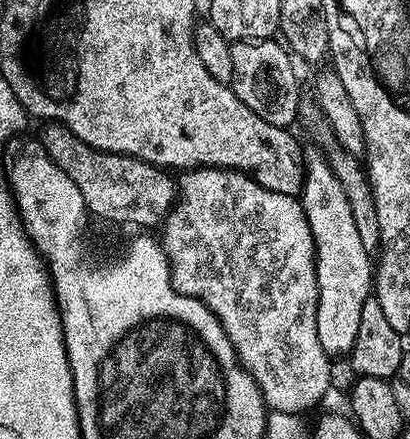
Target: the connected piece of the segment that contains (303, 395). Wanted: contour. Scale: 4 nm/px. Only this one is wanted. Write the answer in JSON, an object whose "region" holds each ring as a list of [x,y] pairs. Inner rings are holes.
{"region":[[[198,167],[193,171],[186,171],[176,181],[176,200],[170,206],[161,222],[162,239],[160,237],[160,250],[168,266],[170,284],[177,293],[184,297],[204,304],[214,313],[219,324],[222,325],[237,363],[245,370],[247,376],[257,385],[262,393],[263,402],[276,413],[305,414],[305,409],[310,409],[325,393],[331,392],[329,383],[329,369],[331,357],[320,347],[320,335],[316,335],[316,311],[318,310],[318,266],[316,264],[316,248],[314,235],[310,230],[302,202],[298,197],[280,195],[270,191],[258,181],[243,171],[227,167]]]}

